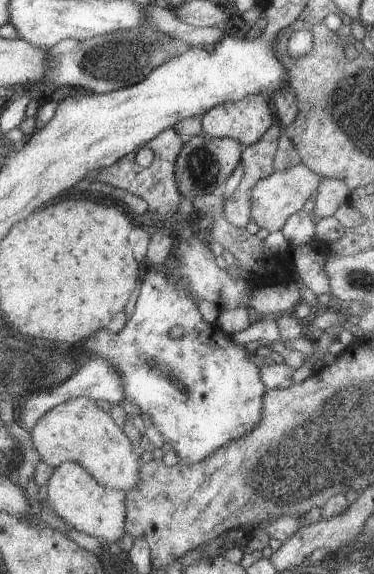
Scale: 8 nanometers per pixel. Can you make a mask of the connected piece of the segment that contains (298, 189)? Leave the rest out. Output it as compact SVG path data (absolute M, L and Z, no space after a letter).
M300 163L290 169L281 172L272 172L260 178L249 189L250 219L259 228L264 228L268 233L281 229L284 222L294 213L301 209L306 199L312 198L315 187L318 187L320 176L310 171Z

